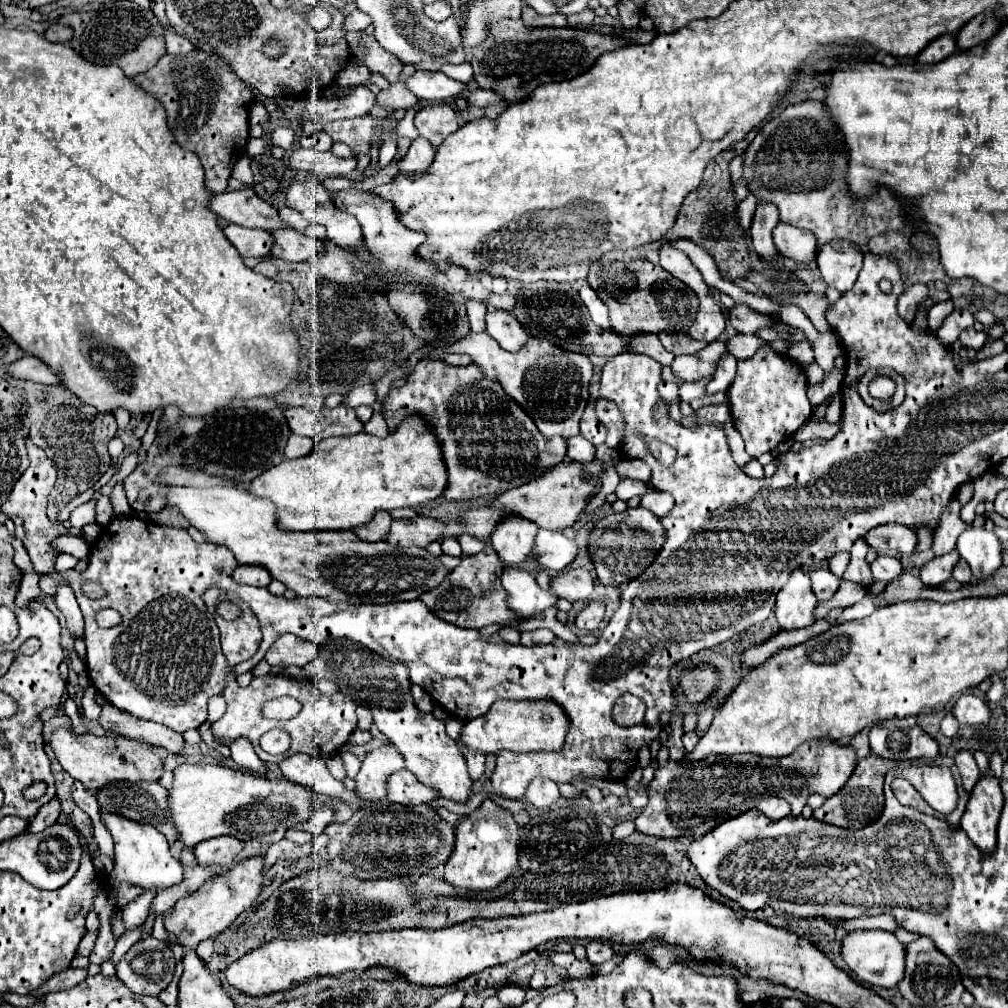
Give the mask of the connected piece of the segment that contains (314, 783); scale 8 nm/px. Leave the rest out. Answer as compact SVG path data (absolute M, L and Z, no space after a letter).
M294 754L280 762L282 776L294 784L306 786L310 790L320 790L332 798L342 798L348 806L360 808L352 790L346 790L342 782L334 780L322 758L308 754Z

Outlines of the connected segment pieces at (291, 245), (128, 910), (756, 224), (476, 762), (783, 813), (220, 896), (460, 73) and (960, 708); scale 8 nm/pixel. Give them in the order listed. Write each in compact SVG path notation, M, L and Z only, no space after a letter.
M280 228L270 232L274 236L272 256L288 260L288 262L304 262L306 260L306 242L318 242L306 238L304 232L294 228Z
M144 892L142 896L138 896L136 900L132 900L128 906L122 908L122 922L124 922L124 930L136 930L146 922L148 916L148 906L152 902L156 892Z
M760 204L756 208L752 228L750 228L750 238L754 252L764 260L764 262L776 262L780 258L780 252L776 250L776 244L772 242L772 230L778 224L778 210L772 204Z
M460 746L466 762L468 762L468 774L478 780L484 774L484 756L476 754L476 750L468 750L466 746Z
M768 796L768 798L762 798L756 808L770 820L780 820L780 818L786 818L790 814L790 806L788 802L784 802L784 798L780 796Z
M262 856L244 858L232 870L210 878L208 882L204 882L204 886L200 886L200 890L176 902L172 912L164 916L164 926L168 932L174 932L180 944L188 948L196 948L198 942L218 936L246 908L250 908L262 892L262 882L264 882L264 858Z
M466 62L466 64L460 64L460 66L454 66L454 64L446 64L446 68L442 68L442 72L454 80L460 80L464 84L470 84L474 80L474 74L472 74L472 66Z
M964 694L954 704L954 716L956 716L956 720L960 724L972 724L972 726L976 726L976 724L990 722L992 712L990 712L988 704L982 698L978 698L974 694Z

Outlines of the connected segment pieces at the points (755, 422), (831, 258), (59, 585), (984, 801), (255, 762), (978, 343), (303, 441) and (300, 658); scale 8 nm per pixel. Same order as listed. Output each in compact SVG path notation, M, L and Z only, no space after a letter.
M768 346L760 348L750 360L738 362L738 374L728 388L728 400L734 426L742 434L746 452L752 458L760 458L764 452L772 452L812 416L806 390L808 382L804 368L794 360L776 354Z
M836 240L818 250L816 264L826 284L844 294L854 286L862 268L862 258L864 252L860 246L852 246L852 242L846 240Z
M58 568L52 570L52 574L48 574L54 584L56 584L56 594L54 594L54 602L58 606L58 610L64 614L66 624L72 632L72 636L82 636L84 634L84 620L82 620L82 612L76 604L76 596L68 584L66 578L62 578L64 572L60 572Z
M992 772L974 786L966 812L960 820L960 828L968 834L982 854L992 854L996 850L996 828L1002 812L1002 790Z
M238 738L230 744L230 758L242 768L242 770L248 770L252 774L260 774L260 776L266 776L268 772L268 766L256 756L254 748L250 746L248 740L244 738Z
M974 328L962 330L962 334L960 334L960 342L962 342L962 346L966 346L966 348L974 348L974 350L980 350L980 348L984 346L986 338L988 338L988 334L986 334L984 330L982 330L982 332L976 332Z
M290 434L288 444L286 444L286 450L284 450L284 458L300 458L300 456L306 456L312 448L314 448L314 442L308 436Z
M284 634L280 636L270 648L268 648L268 654L264 656L264 660L270 664L270 666L306 666L308 662L312 662L314 658L318 656L318 646L308 642L308 640L302 640L302 638L296 638L294 634Z

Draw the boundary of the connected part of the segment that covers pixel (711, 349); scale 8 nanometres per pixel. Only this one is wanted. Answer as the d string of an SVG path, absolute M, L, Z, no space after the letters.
M722 340L710 342L704 350L696 352L692 356L674 358L672 372L678 378L682 378L684 382L696 382L700 378L710 378L716 372L716 366L724 352L728 352L726 342L722 342Z

